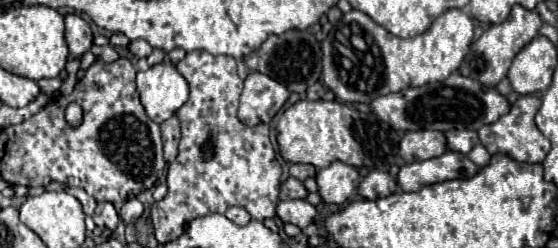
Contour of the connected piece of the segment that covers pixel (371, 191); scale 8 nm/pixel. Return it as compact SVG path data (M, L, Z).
M372 170L366 178L362 178L356 192L366 200L376 200L376 198L382 198L382 196L394 194L396 190L398 190L398 184L388 172Z

